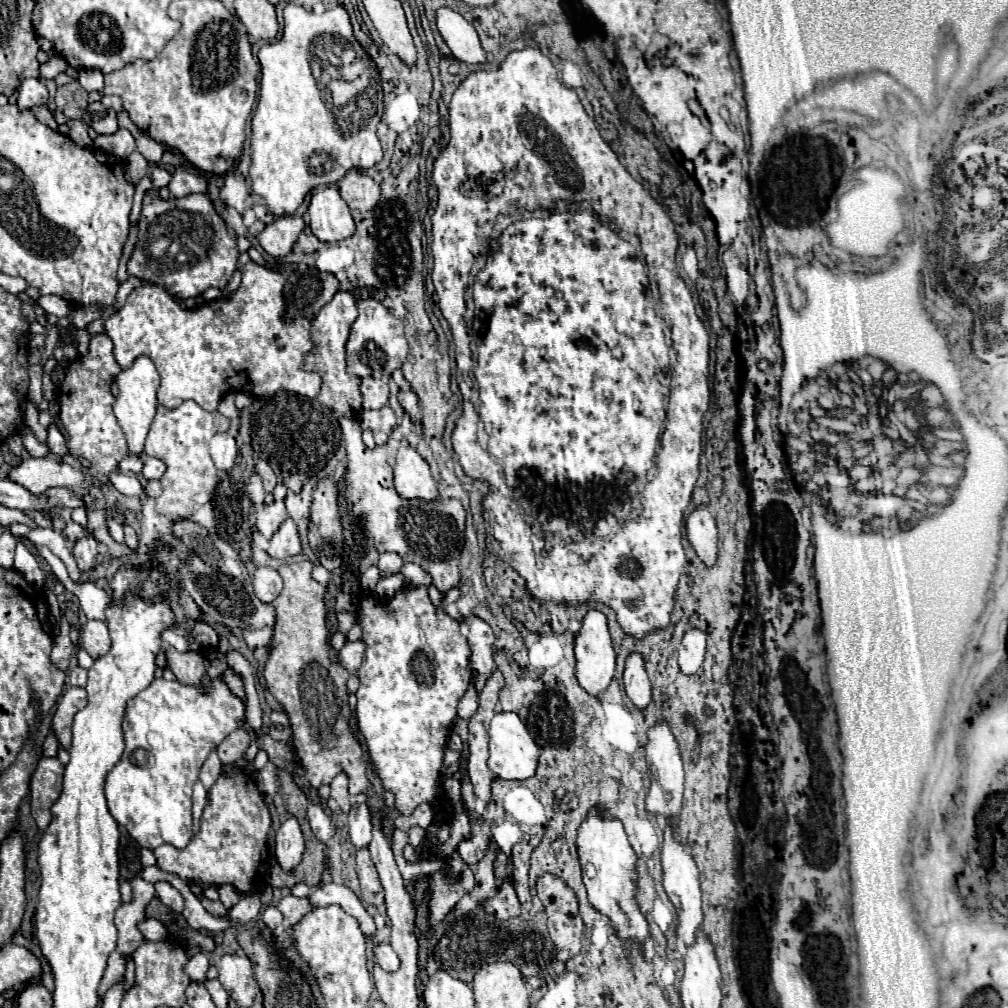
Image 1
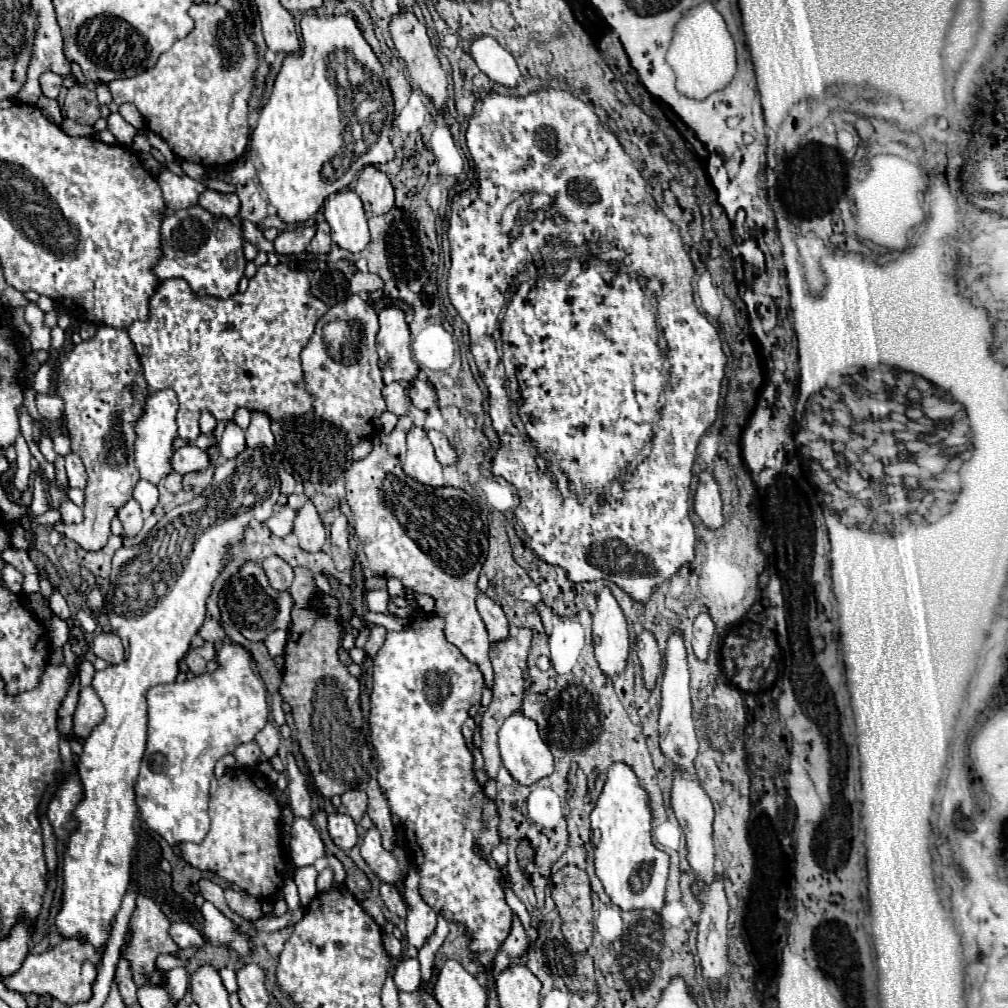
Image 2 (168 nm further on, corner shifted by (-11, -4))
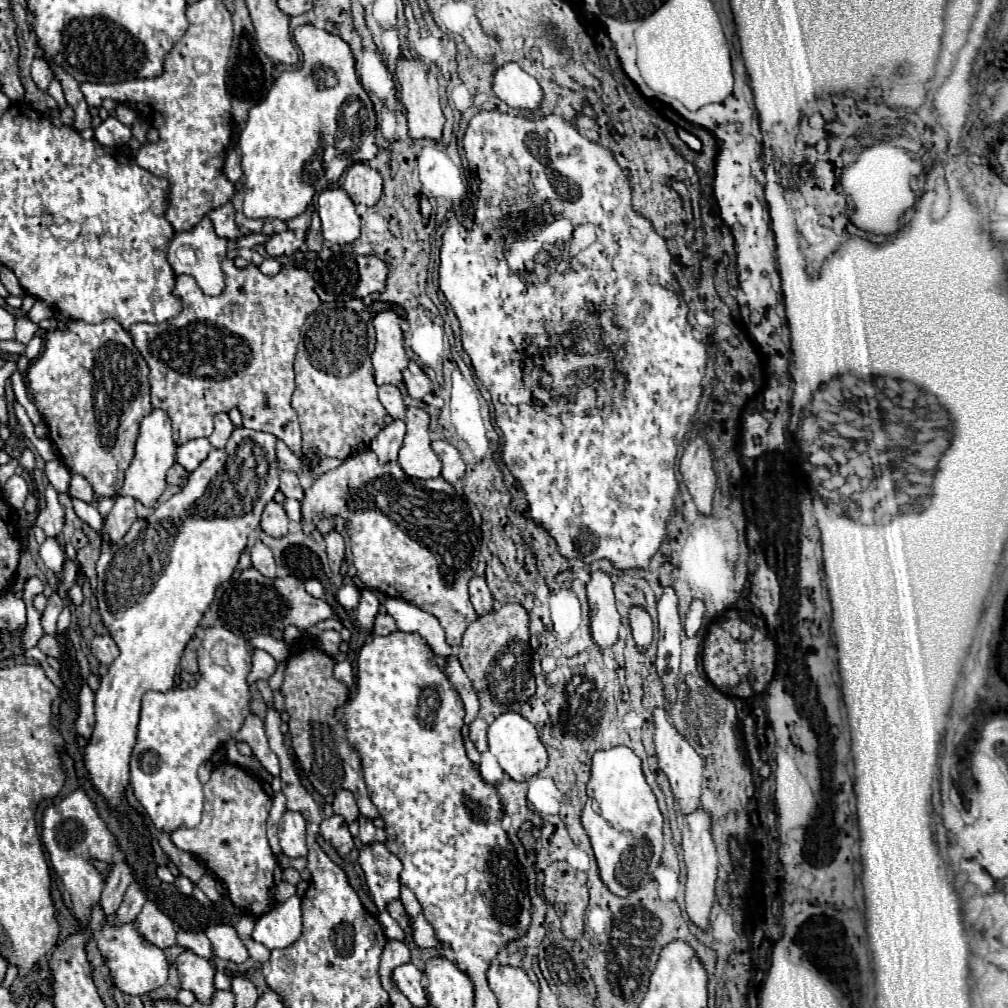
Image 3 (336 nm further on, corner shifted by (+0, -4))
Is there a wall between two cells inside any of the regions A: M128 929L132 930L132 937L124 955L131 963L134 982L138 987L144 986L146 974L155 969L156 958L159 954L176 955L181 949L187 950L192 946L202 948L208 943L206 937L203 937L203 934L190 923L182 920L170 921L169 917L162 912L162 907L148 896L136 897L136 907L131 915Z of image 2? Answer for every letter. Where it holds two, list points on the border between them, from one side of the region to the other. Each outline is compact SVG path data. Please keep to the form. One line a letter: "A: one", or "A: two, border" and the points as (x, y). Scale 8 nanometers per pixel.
A: two, border (173, 922), (168, 929), (168, 933), (180, 949)

